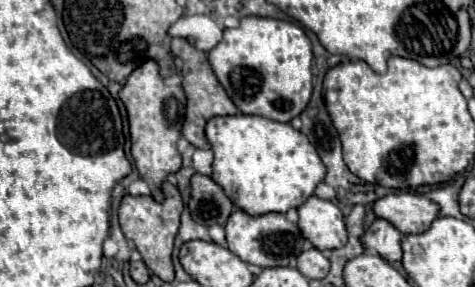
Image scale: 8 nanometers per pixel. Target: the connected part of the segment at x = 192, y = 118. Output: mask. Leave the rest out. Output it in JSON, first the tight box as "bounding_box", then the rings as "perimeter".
{"bounding_box":[170,37,238,149],"perimeter":[[[172,37],[170,49],[172,49],[172,53],[176,57],[182,59],[182,75],[184,75],[182,87],[184,87],[186,97],[188,97],[182,135],[194,147],[198,147],[198,149],[210,149],[210,143],[204,139],[204,125],[206,125],[206,121],[212,119],[212,117],[216,117],[216,115],[236,115],[238,109],[232,103],[232,99],[228,97],[228,93],[224,91],[224,87],[220,85],[220,81],[216,79],[216,75],[214,75],[210,63],[208,63],[208,57],[206,57],[204,51],[198,51],[192,43],[188,43],[186,39],[180,39],[180,37]]]}

